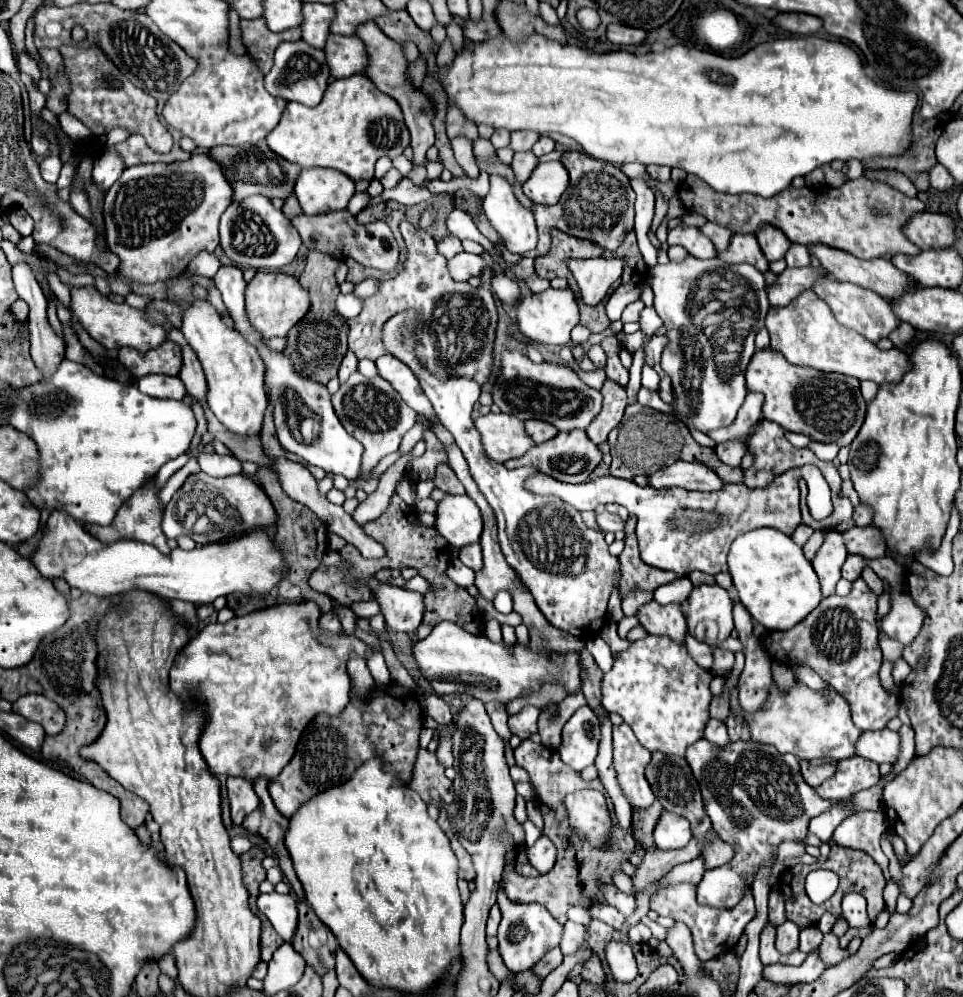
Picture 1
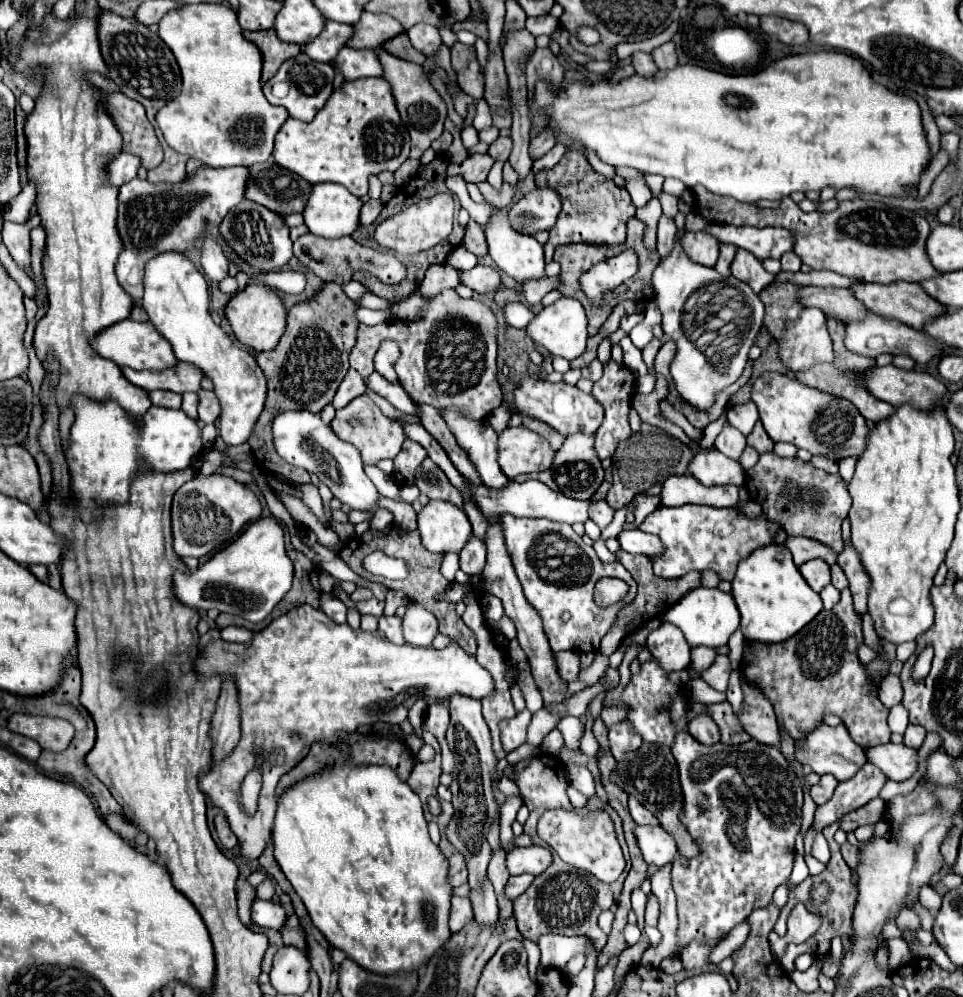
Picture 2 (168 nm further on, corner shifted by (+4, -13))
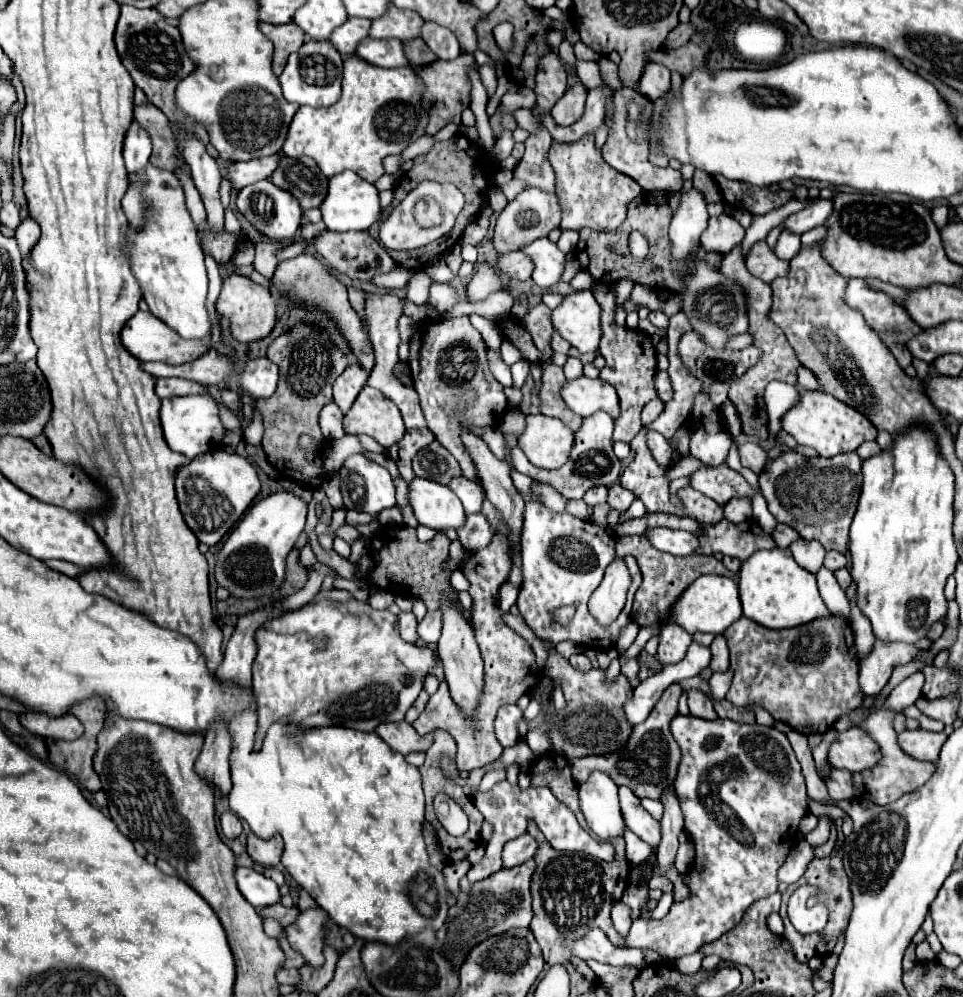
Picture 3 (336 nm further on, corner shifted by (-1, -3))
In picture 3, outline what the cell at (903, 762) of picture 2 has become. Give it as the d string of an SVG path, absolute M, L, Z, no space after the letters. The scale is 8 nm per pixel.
M924 728L918 730L904 730L898 734L898 744L908 752L912 758L936 762L942 744L946 742L946 732L930 732Z

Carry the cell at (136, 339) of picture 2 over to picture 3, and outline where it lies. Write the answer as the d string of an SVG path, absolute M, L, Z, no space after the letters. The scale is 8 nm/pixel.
M136 312L122 330L122 344L130 354L134 354L142 362L166 362L166 364L186 364L196 358L200 358L206 350L210 350L212 336L198 338L198 340L186 340L178 332L174 332L170 326L160 322L152 312Z

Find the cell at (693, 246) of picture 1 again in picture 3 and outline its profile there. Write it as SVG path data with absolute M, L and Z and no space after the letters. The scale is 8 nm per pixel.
M720 214L708 220L708 228L704 230L700 242L708 252L728 254L734 246L738 246L744 238L744 228L740 222L728 214Z

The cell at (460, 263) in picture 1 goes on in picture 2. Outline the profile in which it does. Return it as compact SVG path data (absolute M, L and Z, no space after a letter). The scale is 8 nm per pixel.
M477 264L471 270L459 272L459 278L461 278L463 286L469 286L471 290L475 290L479 294L495 292L499 288L499 284L501 284L499 272L493 270L491 266L483 266L483 264Z

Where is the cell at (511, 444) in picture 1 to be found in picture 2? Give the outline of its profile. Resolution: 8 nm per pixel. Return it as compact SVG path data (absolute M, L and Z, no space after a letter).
M519 426L505 428L497 438L497 462L501 472L513 480L517 474L541 472L551 466L555 450L535 432Z

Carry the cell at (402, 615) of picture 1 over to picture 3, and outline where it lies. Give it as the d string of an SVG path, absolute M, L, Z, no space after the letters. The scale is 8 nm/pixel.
M426 612L424 620L418 624L418 636L424 644L434 646L440 638L440 612Z

